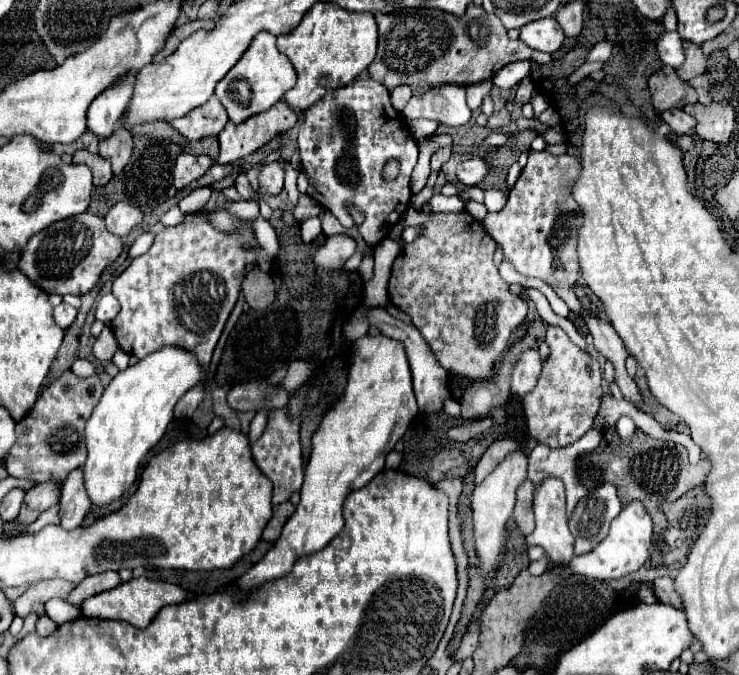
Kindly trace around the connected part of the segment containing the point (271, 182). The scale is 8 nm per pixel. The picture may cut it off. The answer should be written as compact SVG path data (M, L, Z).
M281 157L281 159L277 159L277 161L273 161L261 169L257 195L261 197L263 191L277 195L283 189L283 181L285 181L285 159Z

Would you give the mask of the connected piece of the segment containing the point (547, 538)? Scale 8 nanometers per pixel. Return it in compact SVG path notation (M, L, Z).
M545 479L537 491L535 491L535 501L533 501L533 509L535 509L535 531L531 535L525 537L527 545L539 545L543 547L545 555L551 561L571 561L573 553L573 535L569 533L567 527L567 515L565 515L565 487L559 479Z

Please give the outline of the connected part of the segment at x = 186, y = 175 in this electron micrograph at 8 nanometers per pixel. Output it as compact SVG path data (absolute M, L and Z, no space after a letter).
M181 153L175 161L173 167L173 177L175 177L175 187L183 189L187 187L191 181L195 181L197 177L201 177L209 167L213 165L213 161L209 157L197 157L197 155L189 155L189 153Z

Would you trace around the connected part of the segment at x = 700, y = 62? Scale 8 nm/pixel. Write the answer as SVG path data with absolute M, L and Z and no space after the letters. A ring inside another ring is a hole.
M683 41L683 49L685 49L685 63L677 69L679 77L683 81L689 81L701 73L705 73L707 69L707 57L703 55L699 45L691 45L691 41Z

